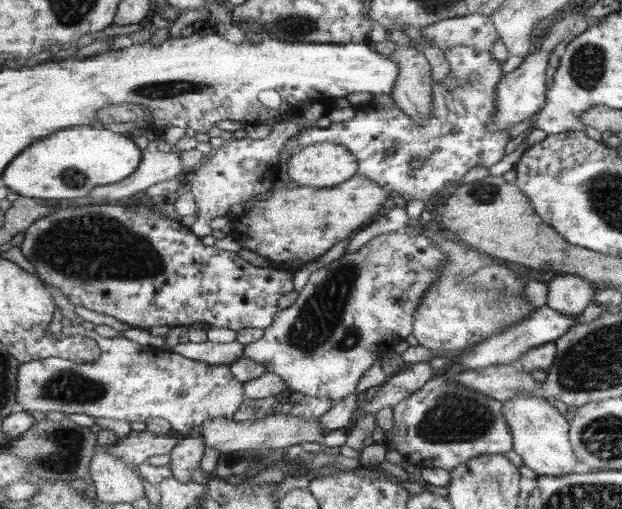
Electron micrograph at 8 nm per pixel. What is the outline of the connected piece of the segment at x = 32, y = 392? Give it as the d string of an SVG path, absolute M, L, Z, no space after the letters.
M73 322L61 329L64 335L82 335L98 341L102 355L91 363L77 363L70 359L50 357L32 362L21 363L17 374L17 402L23 411L41 413L59 412L64 415L83 414L93 418L113 419L128 423L148 423L154 418L168 420L172 424L175 434L183 438L196 434L206 420L212 418L237 418L241 407L246 403L245 386L238 380L230 365L211 365L197 361L182 354L164 351L151 346L139 346L138 342L128 340L118 334L113 338L104 338L94 329L88 330Z

